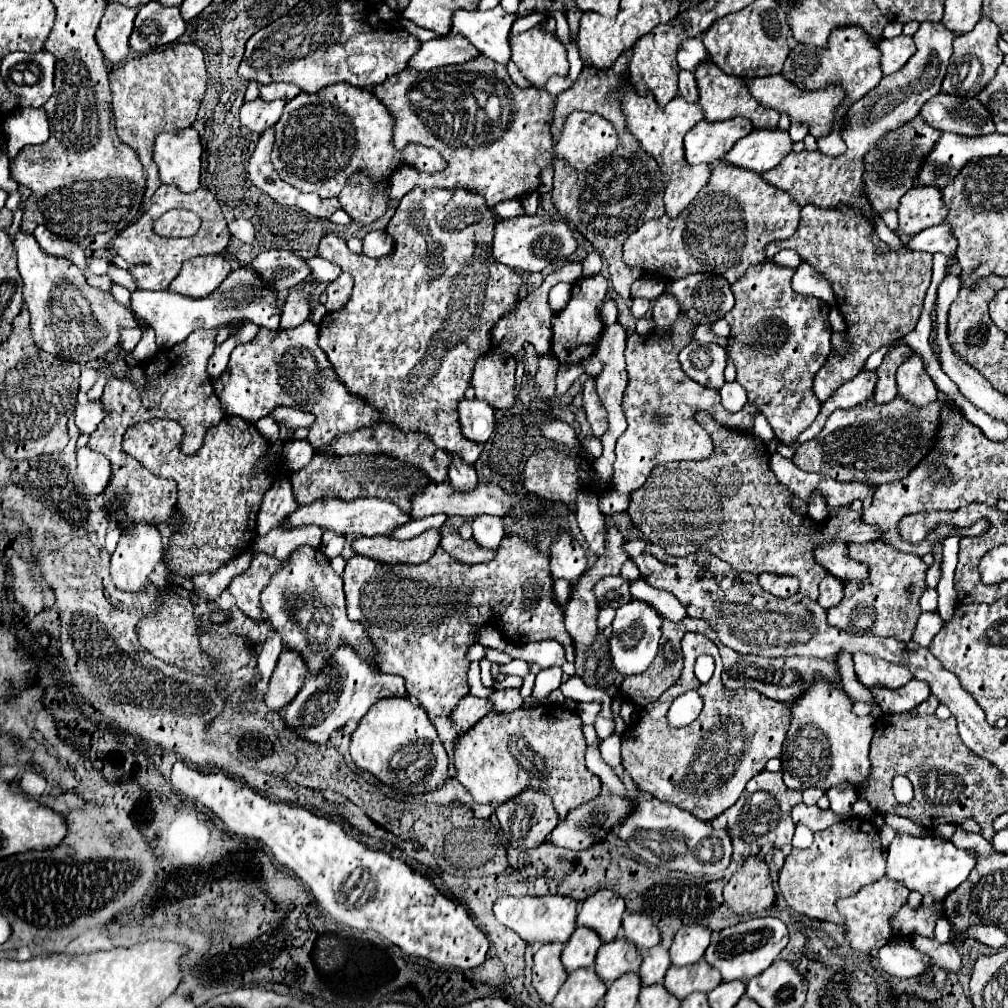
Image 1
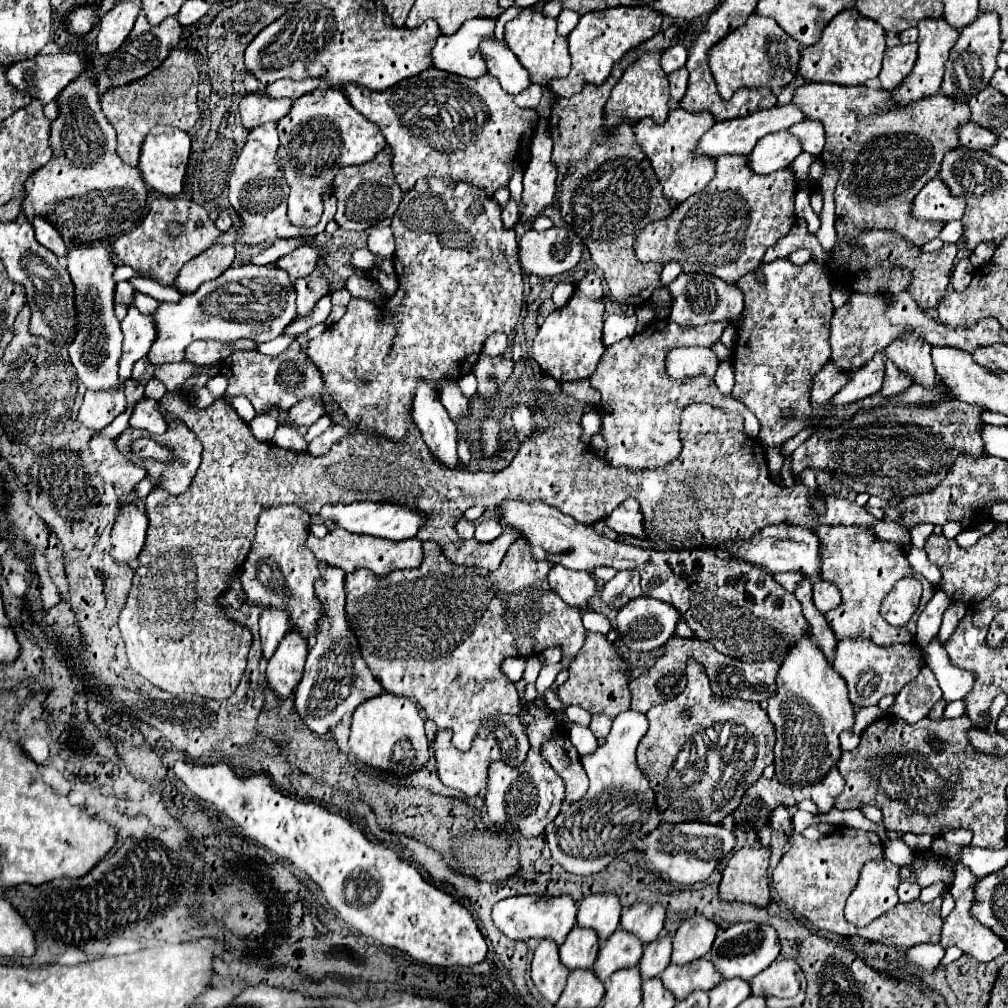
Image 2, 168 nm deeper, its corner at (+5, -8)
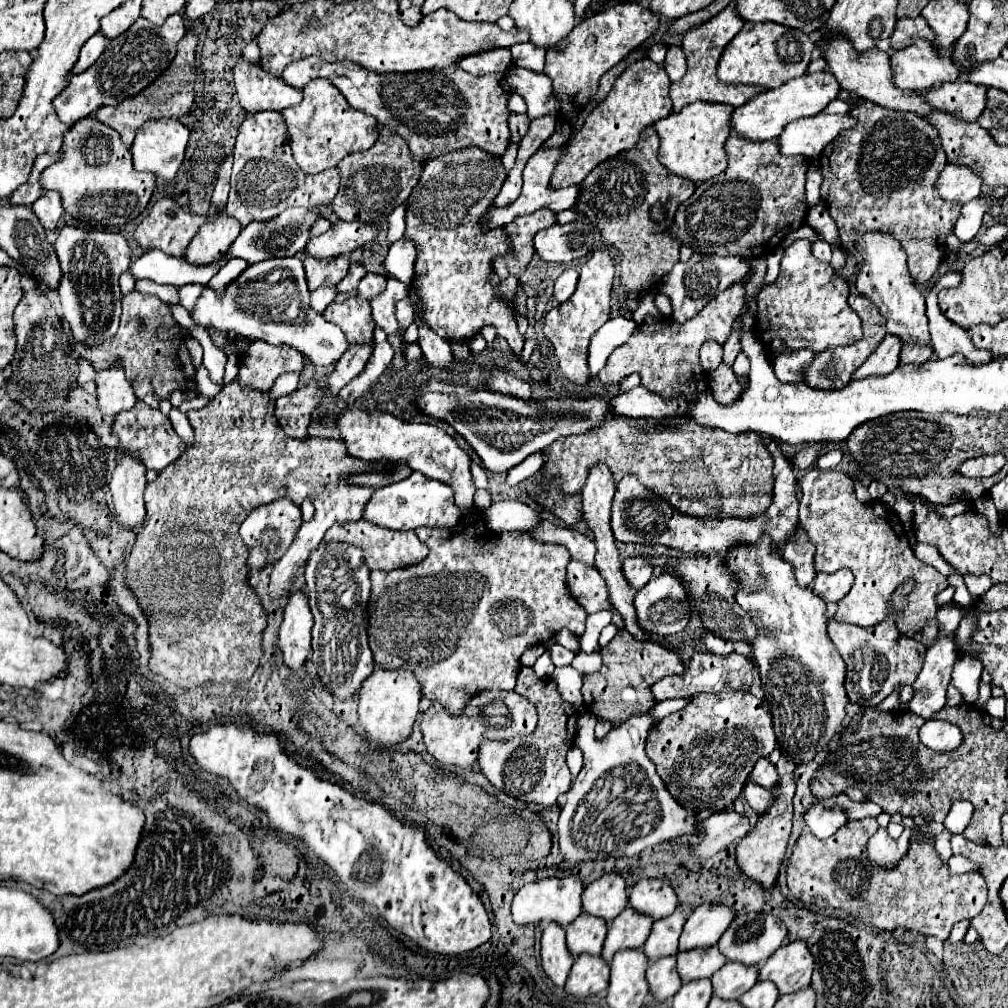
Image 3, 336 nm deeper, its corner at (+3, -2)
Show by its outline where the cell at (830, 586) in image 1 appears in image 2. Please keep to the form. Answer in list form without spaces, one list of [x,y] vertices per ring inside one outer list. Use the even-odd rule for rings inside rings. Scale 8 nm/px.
[[[819,579],[819,581],[813,581],[813,601],[821,613],[827,613],[827,611],[839,607],[841,593],[839,593],[837,585],[831,585],[831,583]]]

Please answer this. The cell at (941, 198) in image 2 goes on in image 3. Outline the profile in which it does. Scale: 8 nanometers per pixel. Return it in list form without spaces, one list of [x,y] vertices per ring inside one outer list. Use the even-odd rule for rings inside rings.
[[[947,163],[943,173],[939,175],[937,191],[939,191],[941,199],[965,205],[971,199],[979,197],[981,185],[983,185],[983,179],[969,167]]]

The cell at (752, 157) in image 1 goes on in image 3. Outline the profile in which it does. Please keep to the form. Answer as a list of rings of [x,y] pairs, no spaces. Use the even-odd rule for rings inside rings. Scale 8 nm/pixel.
[[[815,115],[809,119],[795,119],[779,135],[779,147],[783,155],[805,155],[815,159],[821,151],[845,129],[853,129],[857,119],[845,115]]]

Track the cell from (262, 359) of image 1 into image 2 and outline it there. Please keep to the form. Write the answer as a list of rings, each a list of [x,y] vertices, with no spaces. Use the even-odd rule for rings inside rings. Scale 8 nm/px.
[[[295,339],[281,355],[269,357],[261,353],[249,353],[249,351],[235,351],[225,361],[219,363],[219,373],[229,379],[229,387],[225,391],[227,397],[243,395],[251,401],[257,415],[263,415],[271,409],[289,411],[295,401],[301,401],[305,397],[321,399],[323,397],[323,379],[319,369],[309,361],[305,351],[301,349],[299,341]]]

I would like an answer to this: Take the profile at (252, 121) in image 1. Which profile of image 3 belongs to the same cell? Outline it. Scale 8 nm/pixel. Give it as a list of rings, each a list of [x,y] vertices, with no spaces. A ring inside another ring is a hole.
[[[239,55],[233,67],[233,79],[241,107],[247,113],[283,111],[303,99],[299,89],[287,85],[281,77],[267,73],[259,63],[247,61],[243,55]]]

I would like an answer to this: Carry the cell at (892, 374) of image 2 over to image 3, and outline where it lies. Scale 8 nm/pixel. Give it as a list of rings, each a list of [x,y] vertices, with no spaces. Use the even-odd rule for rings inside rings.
[[[907,343],[901,351],[901,363],[925,363],[933,357],[933,345],[931,343]]]

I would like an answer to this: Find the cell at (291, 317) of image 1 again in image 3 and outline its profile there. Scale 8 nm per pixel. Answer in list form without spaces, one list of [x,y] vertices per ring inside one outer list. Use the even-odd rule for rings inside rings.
[[[305,257],[303,261],[305,273],[307,273],[307,285],[309,291],[315,291],[321,285],[337,285],[349,269],[349,259],[333,257],[333,259],[315,259],[315,257]]]

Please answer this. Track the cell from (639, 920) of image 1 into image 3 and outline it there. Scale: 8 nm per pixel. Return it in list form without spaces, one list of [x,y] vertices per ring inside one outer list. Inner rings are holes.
[[[641,879],[629,889],[629,905],[643,915],[661,919],[677,909],[673,887],[663,879]]]

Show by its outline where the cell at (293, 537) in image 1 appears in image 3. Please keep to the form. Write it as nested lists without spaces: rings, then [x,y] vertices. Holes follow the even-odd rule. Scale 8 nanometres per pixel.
[[[349,521],[343,525],[333,525],[325,533],[325,541],[343,541],[343,543],[353,543],[363,547],[363,559],[369,569],[383,569],[383,571],[393,571],[401,567],[411,567],[421,563],[429,555],[429,547],[419,541],[415,531],[391,531],[385,527],[379,527],[371,521]]]

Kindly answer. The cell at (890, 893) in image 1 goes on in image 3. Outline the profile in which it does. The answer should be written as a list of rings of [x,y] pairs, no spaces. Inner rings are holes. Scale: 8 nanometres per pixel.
[[[879,827],[877,833],[867,843],[869,859],[881,867],[893,867],[893,863],[897,863],[897,859],[905,855],[905,849],[909,847],[909,835],[911,835],[911,829],[905,829],[899,839],[891,839],[887,831]]]

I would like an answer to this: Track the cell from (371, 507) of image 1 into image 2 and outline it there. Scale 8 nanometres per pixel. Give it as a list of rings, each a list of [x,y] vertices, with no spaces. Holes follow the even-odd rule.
[[[359,501],[349,505],[323,505],[319,519],[325,525],[339,525],[341,529],[357,535],[371,535],[391,541],[405,541],[415,537],[419,525],[423,525],[423,515],[415,513],[413,509],[403,509],[401,505],[387,505],[387,503],[371,503],[371,501]]]

